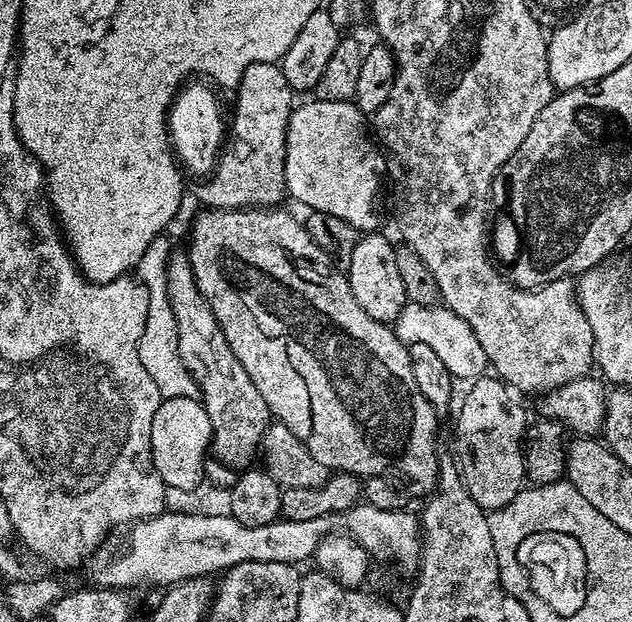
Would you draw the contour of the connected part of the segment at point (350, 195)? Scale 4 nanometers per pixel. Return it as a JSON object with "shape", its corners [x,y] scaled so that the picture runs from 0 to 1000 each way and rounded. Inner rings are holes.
{"shape":[[[506,162],[473,164],[459,180],[453,209],[449,285],[453,310],[462,322],[473,320],[491,339],[525,342],[538,355],[551,355],[570,375],[592,375],[598,365],[598,305],[608,301],[608,256],[593,225],[573,206],[573,178],[559,164]]]}

